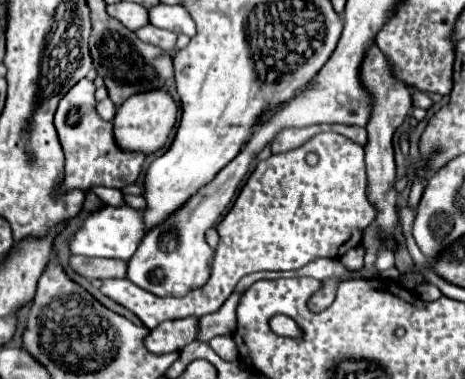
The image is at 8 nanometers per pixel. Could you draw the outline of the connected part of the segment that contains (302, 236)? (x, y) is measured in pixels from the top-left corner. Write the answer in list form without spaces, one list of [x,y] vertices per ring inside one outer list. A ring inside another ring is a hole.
[[[320,133],[298,149],[272,155],[268,161],[258,163],[232,209],[216,227],[220,243],[214,253],[212,275],[204,287],[180,299],[162,299],[124,277],[106,279],[102,283],[102,293],[136,313],[148,329],[154,329],[168,319],[202,317],[218,311],[236,289],[236,283],[254,271],[292,271],[318,257],[338,259],[350,245],[362,241],[362,229],[370,225],[374,207],[370,207],[366,197],[364,149],[338,133],[334,135]],[[310,151],[320,157],[316,167],[304,161]]]

